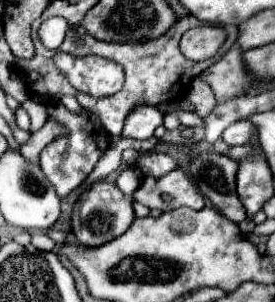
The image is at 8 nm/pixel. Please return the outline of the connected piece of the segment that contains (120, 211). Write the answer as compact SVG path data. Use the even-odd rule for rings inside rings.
M106 181L92 183L88 191L84 191L72 209L72 233L86 247L98 247L102 243L112 241L122 235L134 221L132 201L114 185Z

